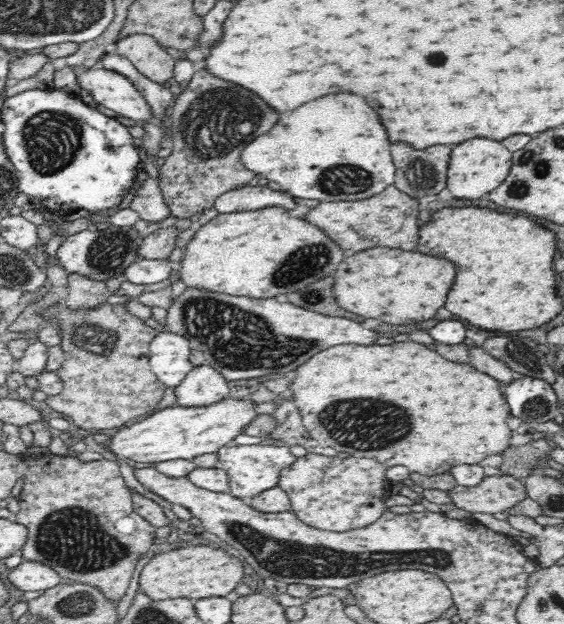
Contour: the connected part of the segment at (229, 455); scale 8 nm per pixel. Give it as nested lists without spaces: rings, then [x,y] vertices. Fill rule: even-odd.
[[[243,445],[224,446],[217,452],[218,465],[229,476],[229,492],[240,499],[254,498],[270,488],[280,484],[280,474],[284,468],[294,464],[297,458],[292,455],[288,446],[280,445]]]

